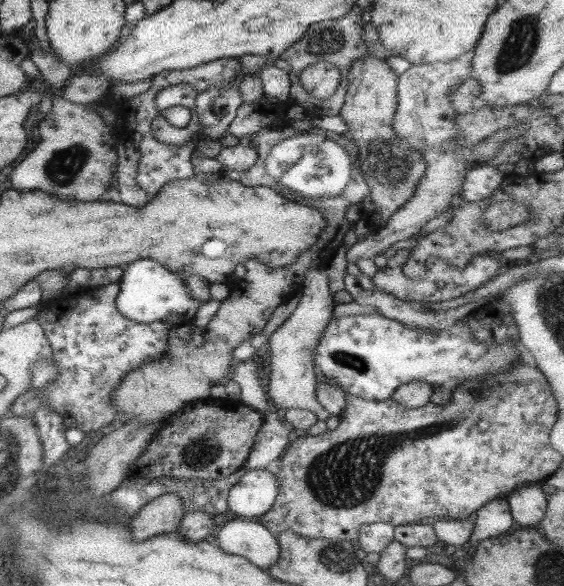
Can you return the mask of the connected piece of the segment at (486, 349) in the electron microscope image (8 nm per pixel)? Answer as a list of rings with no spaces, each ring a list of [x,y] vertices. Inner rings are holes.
[[[377,311],[357,313],[354,315],[331,316],[328,325],[323,329],[319,344],[313,350],[313,363],[318,377],[337,385],[343,393],[355,395],[359,399],[371,401],[383,401],[399,387],[410,381],[423,381],[429,385],[443,385],[449,379],[455,381],[475,381],[485,379],[491,373],[507,371],[513,361],[520,359],[515,350],[516,341],[503,342],[501,344],[485,345],[470,333],[466,327],[465,317],[459,318],[448,329],[434,333],[430,329],[410,329],[404,327],[401,322],[383,317]]]

